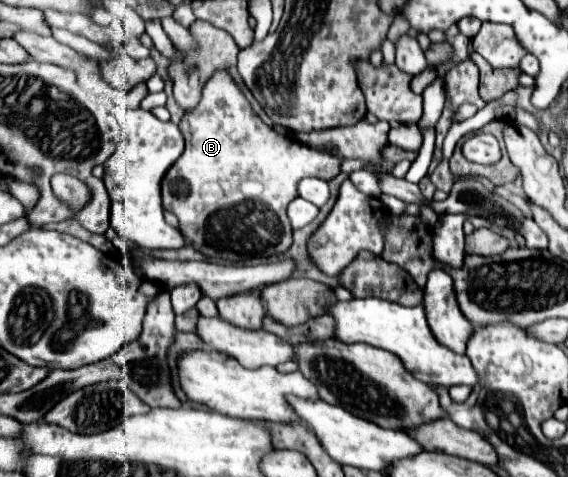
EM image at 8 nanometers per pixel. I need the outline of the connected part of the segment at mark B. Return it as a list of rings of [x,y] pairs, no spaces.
[[[218,71],[206,81],[202,101],[184,113],[180,129],[186,139],[186,149],[162,179],[162,201],[164,209],[178,217],[178,227],[186,243],[210,259],[240,263],[250,257],[272,257],[284,253],[292,245],[292,227],[286,217],[286,205],[298,195],[298,181],[310,175],[330,181],[340,173],[342,165],[334,153],[314,149],[312,145],[280,135],[268,127],[252,111],[244,93],[226,71]]]

